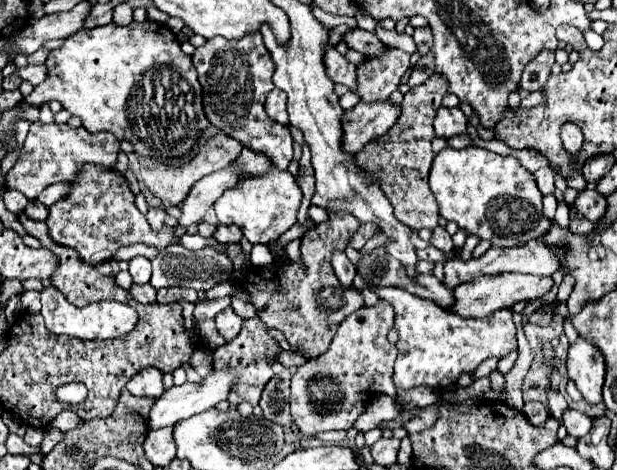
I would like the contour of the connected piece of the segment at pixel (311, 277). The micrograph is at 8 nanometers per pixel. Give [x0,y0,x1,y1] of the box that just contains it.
[239,214,363,360]

